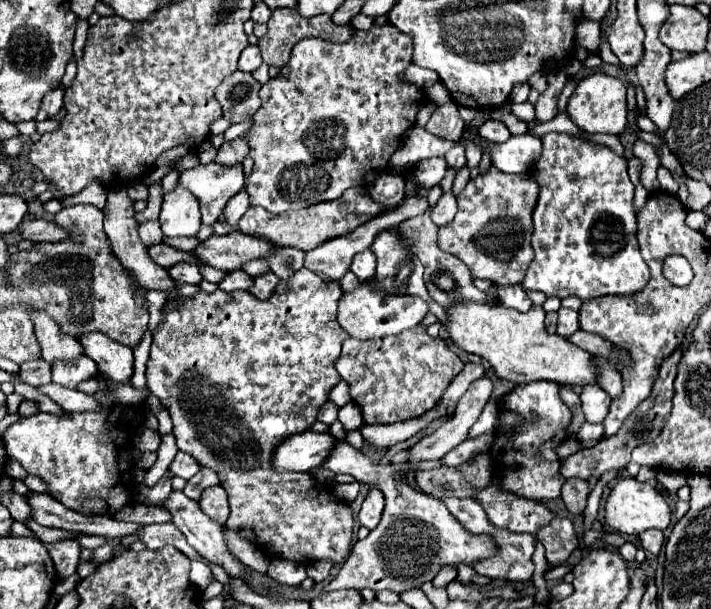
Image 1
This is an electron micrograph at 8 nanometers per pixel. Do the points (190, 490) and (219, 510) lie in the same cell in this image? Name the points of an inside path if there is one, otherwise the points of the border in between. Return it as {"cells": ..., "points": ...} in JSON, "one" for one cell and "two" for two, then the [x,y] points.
{"cells":"two","points":[[198,501],[201,499],[203,492],[207,488],[219,485]]}

